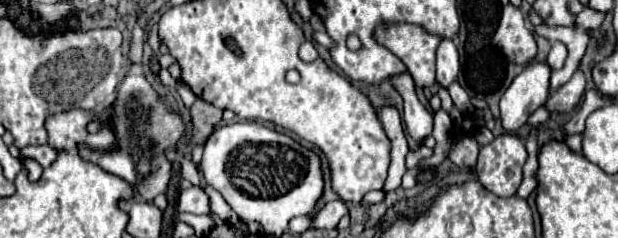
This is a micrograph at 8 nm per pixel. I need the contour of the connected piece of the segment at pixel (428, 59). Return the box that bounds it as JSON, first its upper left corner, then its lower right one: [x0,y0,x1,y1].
[374,23,442,87]

